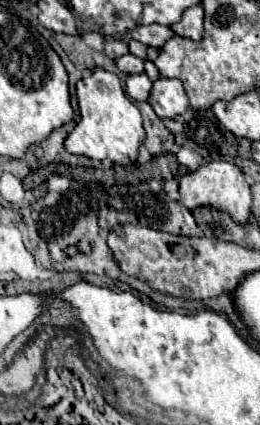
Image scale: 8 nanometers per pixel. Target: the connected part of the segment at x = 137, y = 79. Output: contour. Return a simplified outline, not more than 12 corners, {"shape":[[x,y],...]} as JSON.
{"shape":[[130,74],[126,92],[132,100],[148,100],[152,82],[146,74]]}

